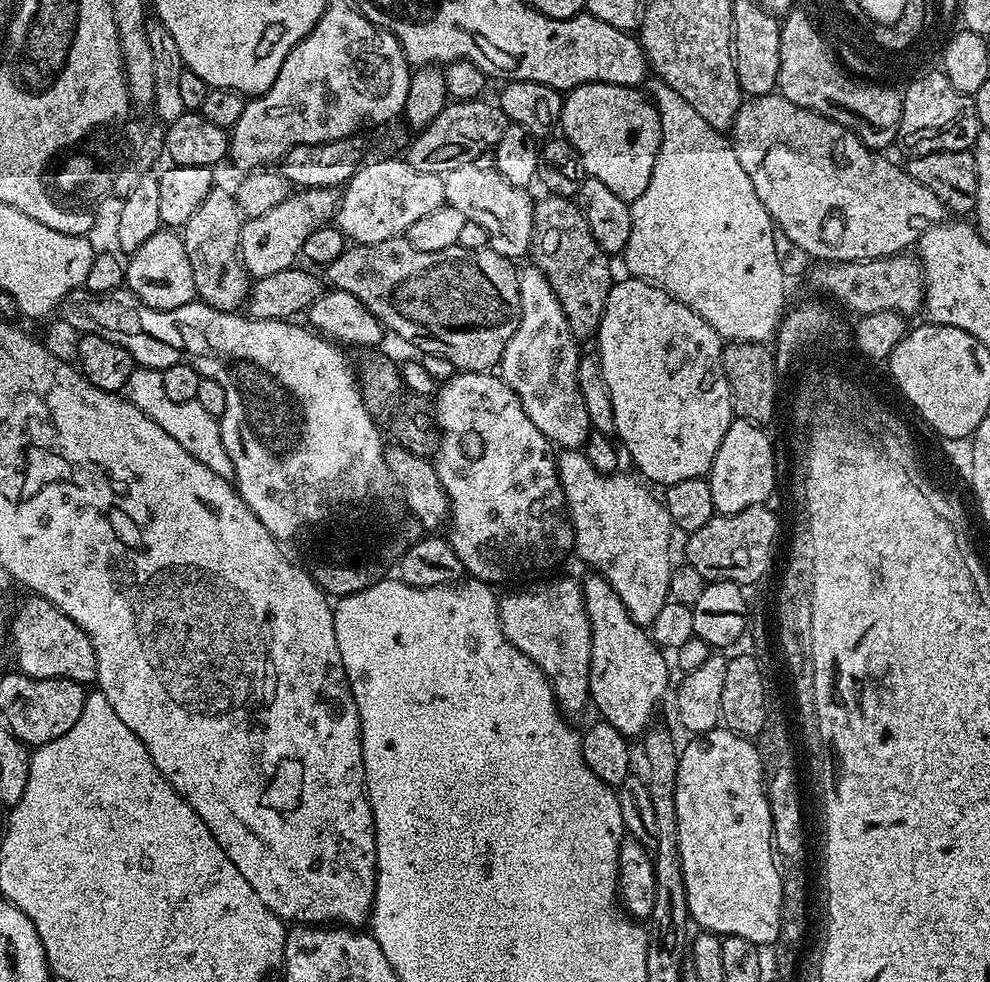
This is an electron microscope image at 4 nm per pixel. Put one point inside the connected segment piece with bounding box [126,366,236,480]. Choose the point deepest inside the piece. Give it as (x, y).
(198, 432)

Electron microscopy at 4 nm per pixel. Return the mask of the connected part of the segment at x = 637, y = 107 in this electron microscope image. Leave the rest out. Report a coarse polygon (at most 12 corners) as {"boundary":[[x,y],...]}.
{"boundary":[[579,84],[559,127],[585,173],[629,202],[660,119],[643,91]]}

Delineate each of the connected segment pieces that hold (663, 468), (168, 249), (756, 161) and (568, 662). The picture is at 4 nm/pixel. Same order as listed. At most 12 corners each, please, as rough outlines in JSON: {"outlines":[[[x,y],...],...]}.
{"outlines":[[[617,279],[598,355],[653,485],[707,477],[734,419],[719,334]],[[161,230],[126,260],[126,287],[146,306],[197,299],[183,235]],[[745,99],[732,147],[794,247],[911,249],[944,203],[849,128]],[[568,578],[500,600],[565,712],[589,703],[592,627]]]}

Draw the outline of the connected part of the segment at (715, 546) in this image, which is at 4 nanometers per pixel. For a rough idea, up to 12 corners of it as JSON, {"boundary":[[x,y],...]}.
{"boundary":[[755,504],[687,533],[705,582],[762,579],[780,528]]}

